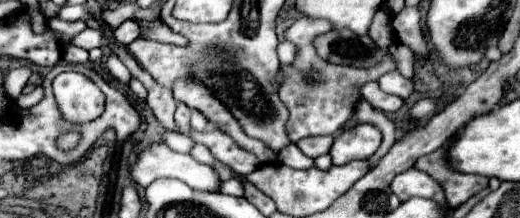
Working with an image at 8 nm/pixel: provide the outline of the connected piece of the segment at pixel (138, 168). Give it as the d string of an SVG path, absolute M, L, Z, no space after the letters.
M158 143L144 149L138 155L138 159L132 157L130 173L132 179L142 187L148 187L152 181L160 177L172 177L184 181L196 191L218 193L222 183L212 167L198 163L190 155L172 151L166 143Z

